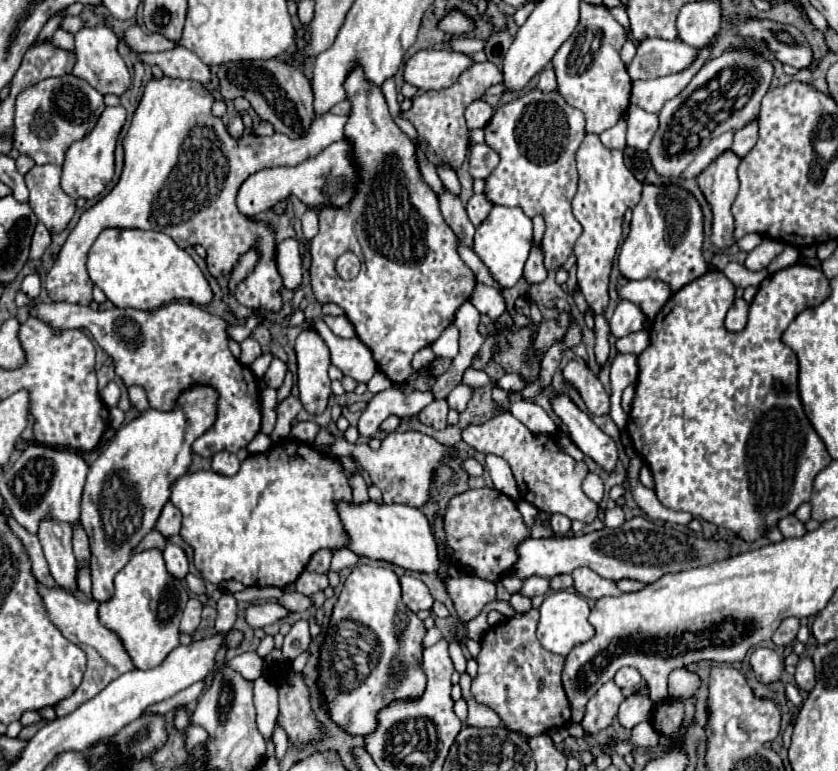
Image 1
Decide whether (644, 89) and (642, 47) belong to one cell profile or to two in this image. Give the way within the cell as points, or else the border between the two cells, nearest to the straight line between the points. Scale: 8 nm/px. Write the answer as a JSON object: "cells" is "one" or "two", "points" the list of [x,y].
{"cells":"two","points":[[632,81],[660,78],[685,70],[685,68],[688,68],[693,63],[694,57],[697,55],[697,47]]}

